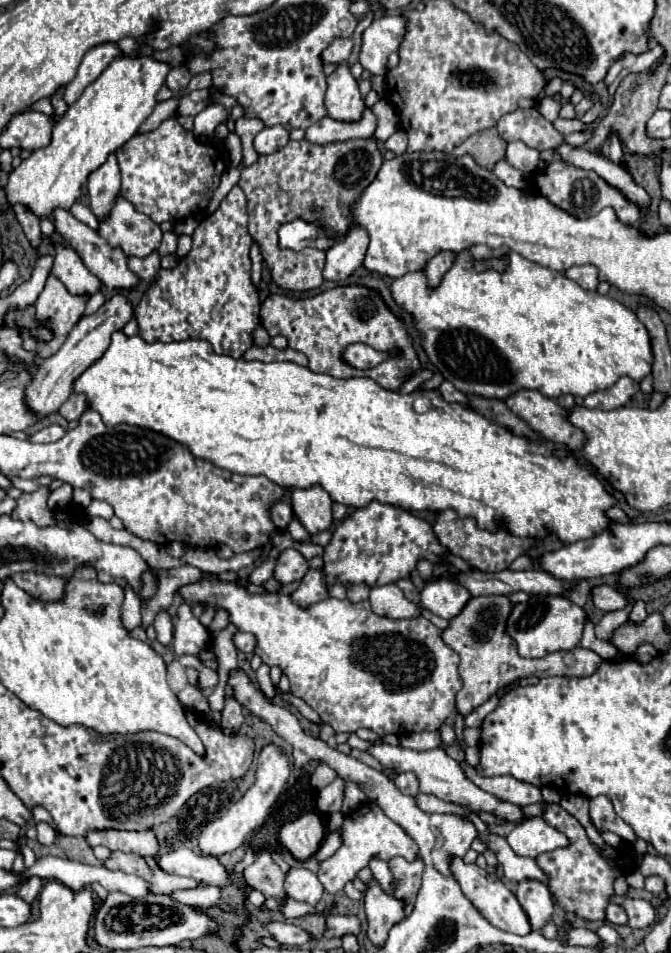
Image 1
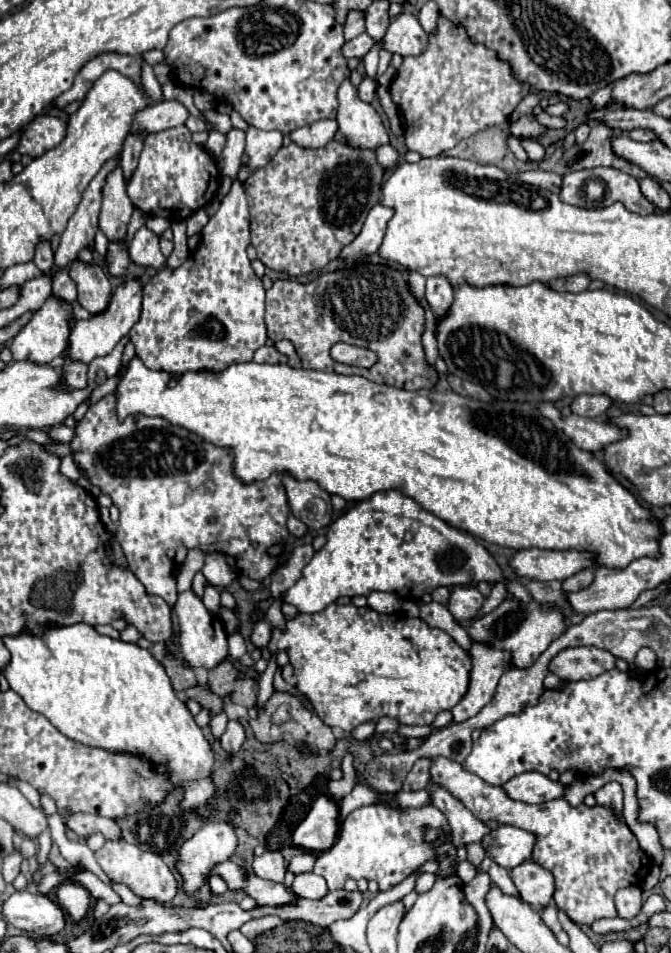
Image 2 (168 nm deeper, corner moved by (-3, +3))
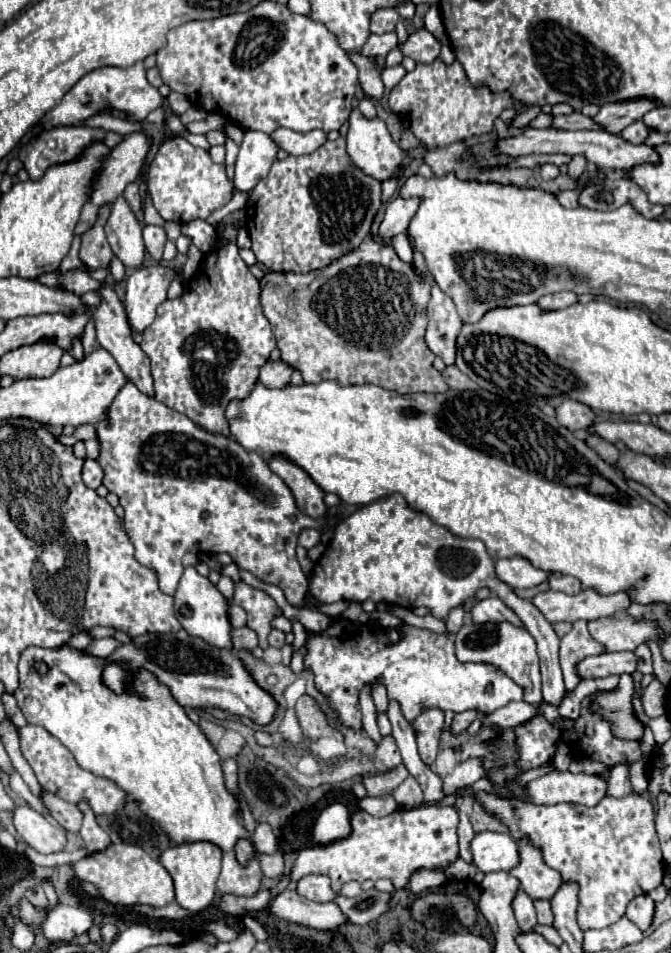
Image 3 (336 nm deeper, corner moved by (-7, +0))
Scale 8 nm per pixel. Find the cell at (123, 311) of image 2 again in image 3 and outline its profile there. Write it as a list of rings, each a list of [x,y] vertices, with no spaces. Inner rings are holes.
[[[149,266],[135,270],[127,280],[127,316],[133,332],[143,332],[155,320],[155,308],[167,300],[169,284],[177,270],[169,266]]]

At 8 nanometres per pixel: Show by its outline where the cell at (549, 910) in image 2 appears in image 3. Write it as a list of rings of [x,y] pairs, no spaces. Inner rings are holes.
[[[535,900],[533,904],[535,904],[535,912],[537,912],[537,920],[539,920],[539,924],[547,924],[547,926],[551,926],[551,922],[553,922],[553,914],[551,914],[551,906],[549,906],[549,902],[547,902],[547,900]]]

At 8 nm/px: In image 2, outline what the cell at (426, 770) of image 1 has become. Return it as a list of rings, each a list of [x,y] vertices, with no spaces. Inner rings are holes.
[[[431,759],[431,783],[445,787],[455,799],[459,799],[477,819],[499,821],[503,825],[521,827],[535,833],[537,843],[531,859],[555,877],[555,905],[567,913],[577,925],[591,925],[603,917],[617,917],[613,897],[617,889],[627,885],[639,885],[647,875],[643,861],[639,859],[639,843],[623,819],[615,817],[607,807],[579,805],[571,807],[565,799],[553,799],[541,805],[529,805],[507,797],[501,787],[483,783],[477,775],[471,775],[461,763],[451,759]]]

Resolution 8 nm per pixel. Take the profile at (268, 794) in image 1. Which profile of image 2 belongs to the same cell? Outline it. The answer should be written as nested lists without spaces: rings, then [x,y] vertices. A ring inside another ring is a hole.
[[[205,823],[179,851],[179,865],[185,879],[185,891],[193,893],[201,887],[205,875],[215,863],[227,861],[237,849],[237,833],[231,823]]]

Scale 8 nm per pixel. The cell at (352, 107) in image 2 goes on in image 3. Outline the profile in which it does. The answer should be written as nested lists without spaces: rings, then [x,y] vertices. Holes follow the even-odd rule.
[[[355,108],[349,116],[349,132],[347,132],[347,154],[351,156],[353,164],[365,172],[367,176],[385,182],[389,178],[401,178],[403,176],[403,168],[401,162],[405,158],[403,150],[393,142],[391,134],[387,132],[385,124],[381,120],[365,120],[363,114],[359,114],[359,110]]]

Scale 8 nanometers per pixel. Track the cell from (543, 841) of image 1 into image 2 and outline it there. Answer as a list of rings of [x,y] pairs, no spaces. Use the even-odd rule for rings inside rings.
[[[503,825],[491,833],[491,839],[487,839],[483,847],[491,855],[491,859],[495,859],[495,863],[505,869],[513,869],[531,857],[535,841],[537,839],[533,833],[519,827]]]

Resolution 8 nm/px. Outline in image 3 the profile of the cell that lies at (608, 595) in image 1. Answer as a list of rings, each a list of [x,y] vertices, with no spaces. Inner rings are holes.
[[[551,574],[549,576],[549,588],[555,590],[555,592],[565,592],[565,594],[579,594],[581,592],[581,586],[579,586],[579,580],[571,578],[571,576],[555,576]]]

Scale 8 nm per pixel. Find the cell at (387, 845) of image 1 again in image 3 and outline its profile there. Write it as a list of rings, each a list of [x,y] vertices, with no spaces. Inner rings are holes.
[[[429,806],[397,810],[385,818],[375,818],[367,812],[357,812],[351,818],[351,834],[343,840],[327,846],[313,846],[299,852],[291,880],[301,880],[307,874],[325,874],[333,882],[333,890],[339,892],[345,882],[391,878],[395,888],[405,888],[409,876],[417,868],[447,868],[459,856],[457,846],[459,814],[453,806]]]

